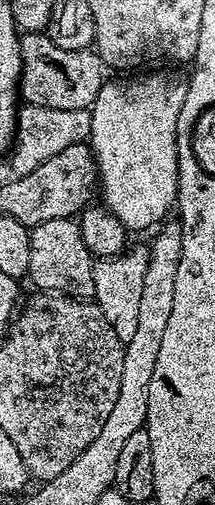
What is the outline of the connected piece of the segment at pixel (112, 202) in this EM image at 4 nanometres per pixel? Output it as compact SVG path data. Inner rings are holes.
M163 68L160 74L143 74L140 78L131 78L135 76L115 76L115 79L104 81L101 92L99 93L99 101L96 105L90 107L92 114L92 133L89 139L89 145L95 156L95 163L98 166L98 189L103 190L102 205L113 216L117 216L117 220L121 220L121 224L127 226L128 231L147 230L158 227L160 223L168 217L167 214L172 213L173 207L176 205L179 196L179 169L177 168L177 116L181 116L181 104L185 104L185 96L187 95L187 87L189 78L186 73L174 74L174 69Z

